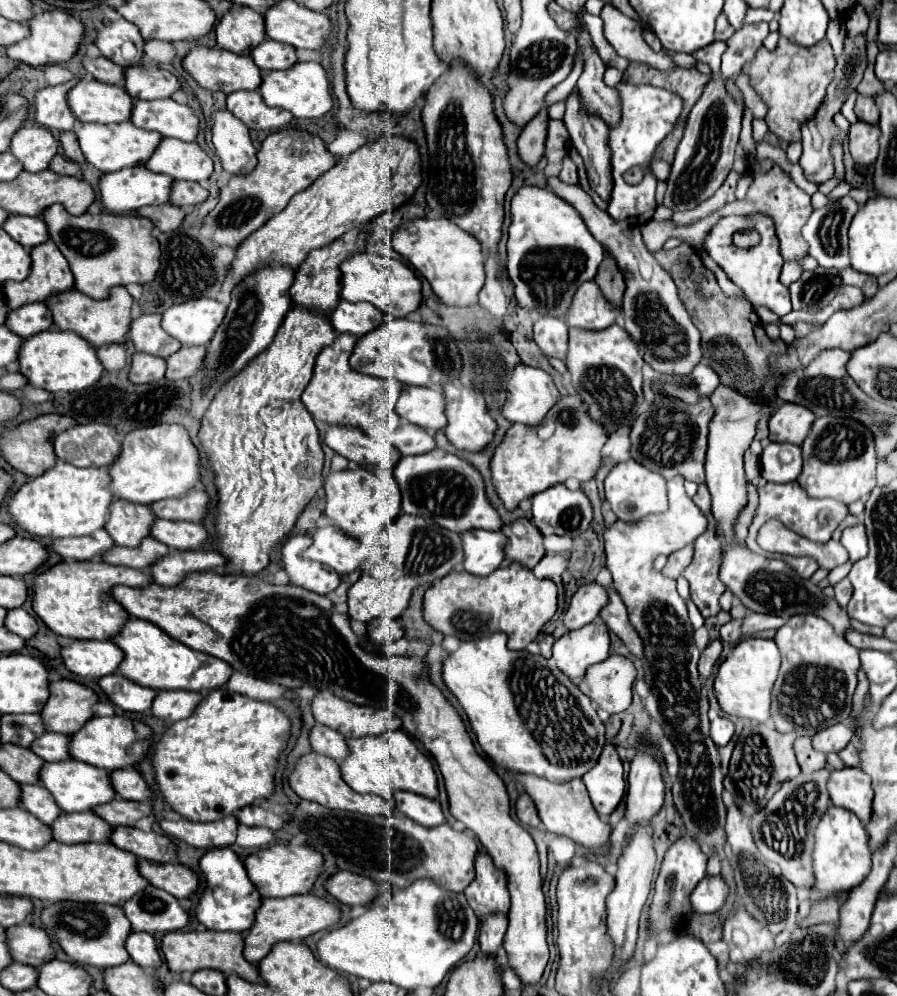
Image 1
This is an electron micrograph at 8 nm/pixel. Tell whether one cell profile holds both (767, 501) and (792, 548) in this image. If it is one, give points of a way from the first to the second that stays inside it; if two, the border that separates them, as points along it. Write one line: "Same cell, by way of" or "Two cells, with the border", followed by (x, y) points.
Two cells, with the border (774, 556), (773, 553), (766, 552), (757, 541), (758, 532), (766, 522), (770, 520), (780, 521), (793, 533), (799, 534), (801, 539)

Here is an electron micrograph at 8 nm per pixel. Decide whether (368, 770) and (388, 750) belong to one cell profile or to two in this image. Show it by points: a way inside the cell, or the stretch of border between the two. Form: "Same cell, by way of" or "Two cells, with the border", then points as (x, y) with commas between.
Same cell, by way of (372, 756)

